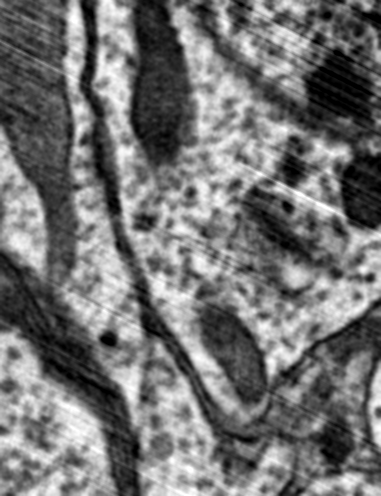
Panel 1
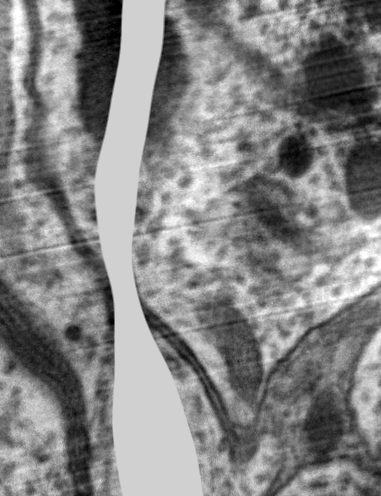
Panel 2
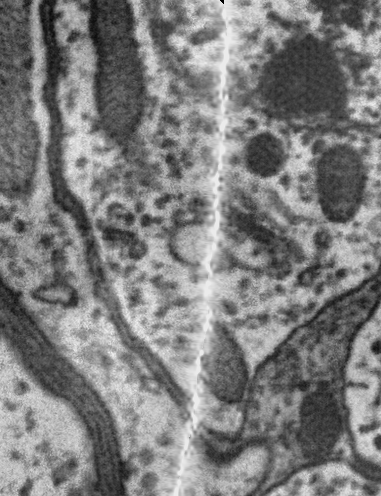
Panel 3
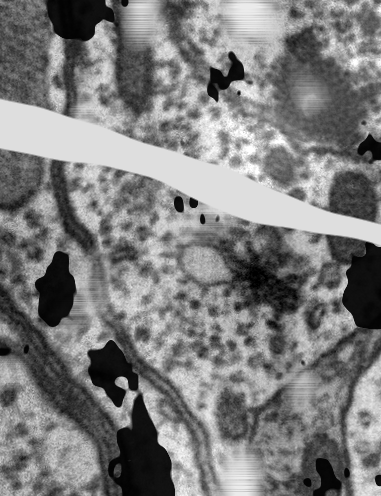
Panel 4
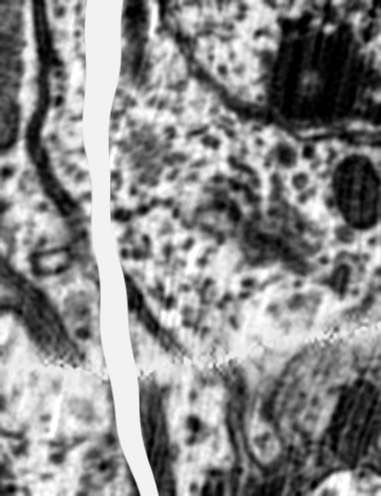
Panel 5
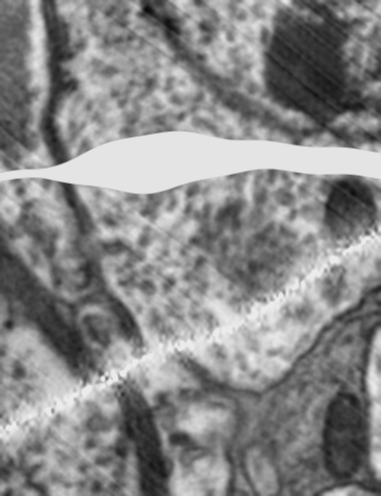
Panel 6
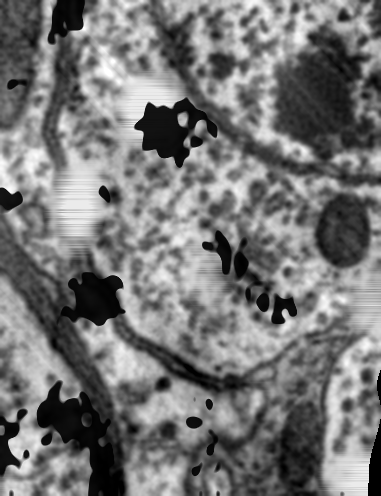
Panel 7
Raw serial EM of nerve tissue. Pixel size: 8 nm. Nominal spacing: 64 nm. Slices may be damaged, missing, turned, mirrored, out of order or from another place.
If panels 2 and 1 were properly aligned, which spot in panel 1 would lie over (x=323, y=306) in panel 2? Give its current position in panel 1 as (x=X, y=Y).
(x=328, y=320)

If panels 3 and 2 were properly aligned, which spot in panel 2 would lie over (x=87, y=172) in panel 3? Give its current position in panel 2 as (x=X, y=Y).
(x=61, y=153)

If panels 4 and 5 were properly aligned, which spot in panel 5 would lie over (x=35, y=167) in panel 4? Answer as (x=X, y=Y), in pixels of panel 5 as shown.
(x=17, y=127)

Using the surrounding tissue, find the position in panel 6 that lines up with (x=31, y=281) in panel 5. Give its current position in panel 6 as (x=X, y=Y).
(x=50, y=299)

